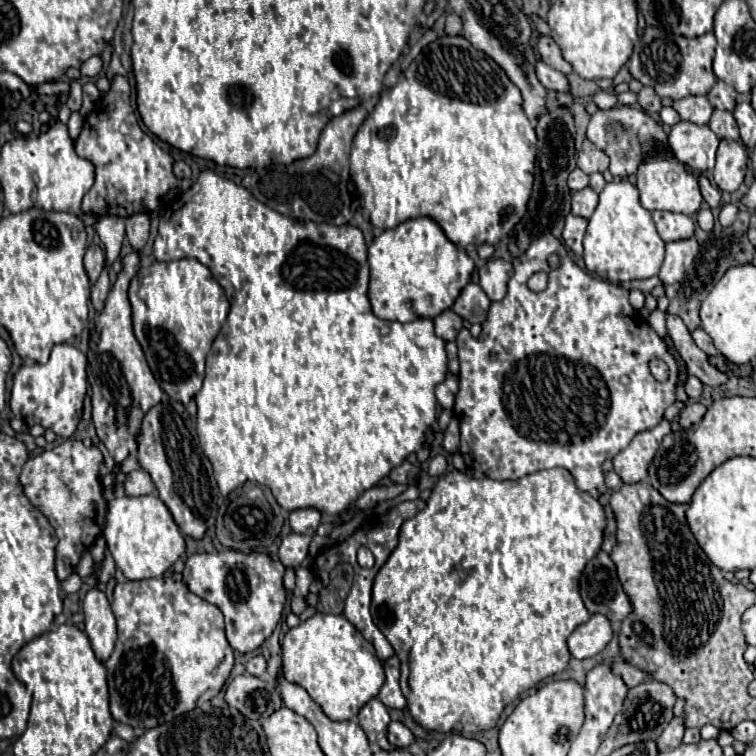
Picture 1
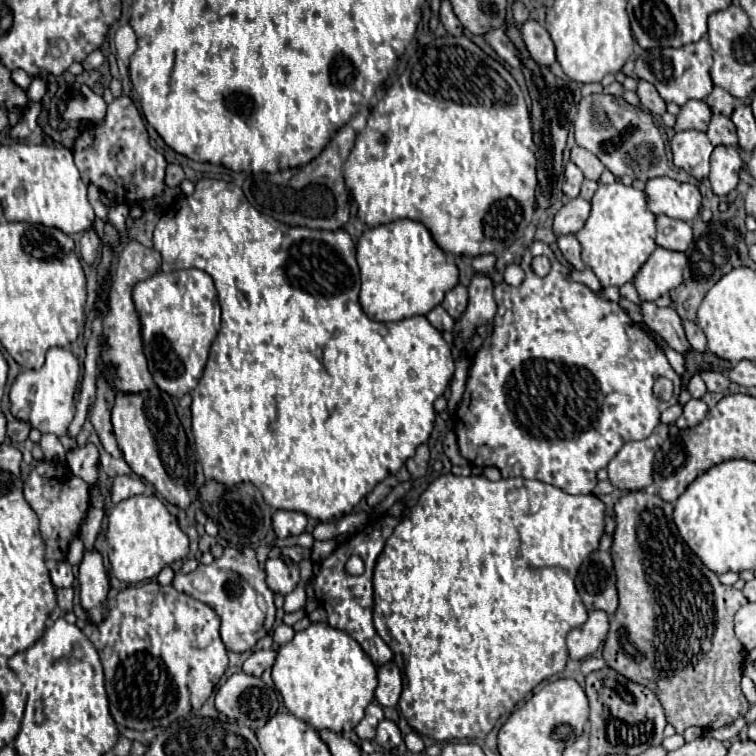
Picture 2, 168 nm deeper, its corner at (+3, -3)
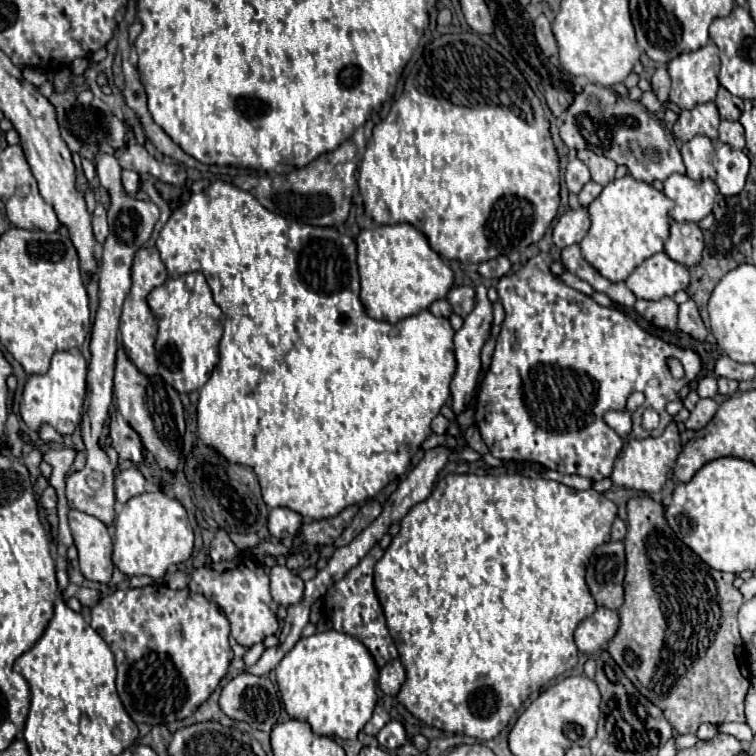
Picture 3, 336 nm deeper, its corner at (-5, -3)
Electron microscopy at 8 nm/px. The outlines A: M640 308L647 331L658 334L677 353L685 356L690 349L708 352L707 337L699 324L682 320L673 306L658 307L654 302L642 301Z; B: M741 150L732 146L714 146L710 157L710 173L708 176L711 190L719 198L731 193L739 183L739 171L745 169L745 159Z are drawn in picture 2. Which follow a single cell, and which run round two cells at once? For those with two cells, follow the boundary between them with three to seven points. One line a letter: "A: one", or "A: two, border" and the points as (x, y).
A: two, border (683, 320), (682, 327), (692, 348)
B: one

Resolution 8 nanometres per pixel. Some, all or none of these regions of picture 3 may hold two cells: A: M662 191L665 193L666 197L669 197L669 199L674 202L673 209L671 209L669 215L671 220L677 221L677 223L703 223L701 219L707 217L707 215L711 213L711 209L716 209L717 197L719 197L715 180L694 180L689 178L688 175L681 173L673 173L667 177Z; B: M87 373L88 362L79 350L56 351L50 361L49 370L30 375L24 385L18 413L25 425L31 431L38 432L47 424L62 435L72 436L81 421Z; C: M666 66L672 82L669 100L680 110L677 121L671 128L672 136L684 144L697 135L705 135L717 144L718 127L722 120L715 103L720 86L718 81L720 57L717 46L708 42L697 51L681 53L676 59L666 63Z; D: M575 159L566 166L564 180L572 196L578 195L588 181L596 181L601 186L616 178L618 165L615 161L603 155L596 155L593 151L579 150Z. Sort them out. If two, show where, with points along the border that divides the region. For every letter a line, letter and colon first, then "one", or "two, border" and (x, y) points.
A: one
B: one
C: two, border (714, 102), (708, 100), (691, 108), (680, 110)
D: two, border (577, 158), (588, 168), (591, 179)

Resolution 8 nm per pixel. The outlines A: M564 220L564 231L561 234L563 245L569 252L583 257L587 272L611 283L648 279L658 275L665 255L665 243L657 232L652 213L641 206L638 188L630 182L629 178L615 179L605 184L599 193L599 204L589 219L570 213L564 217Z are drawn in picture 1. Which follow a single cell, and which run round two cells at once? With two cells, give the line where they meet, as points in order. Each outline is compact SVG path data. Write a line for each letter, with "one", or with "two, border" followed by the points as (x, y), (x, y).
A: two, border (587, 219), (582, 239), (583, 256)

